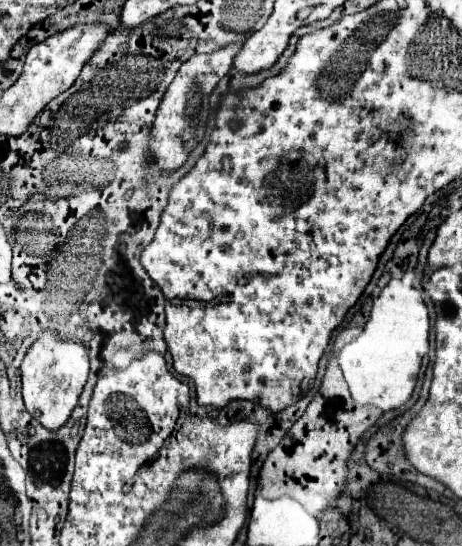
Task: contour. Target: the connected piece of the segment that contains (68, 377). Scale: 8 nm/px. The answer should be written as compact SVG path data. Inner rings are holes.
M44 331L42 337L30 347L28 355L22 363L22 395L28 413L48 431L58 431L74 407L78 405L78 397L88 379L88 353L80 343L74 341L58 341L56 333Z

